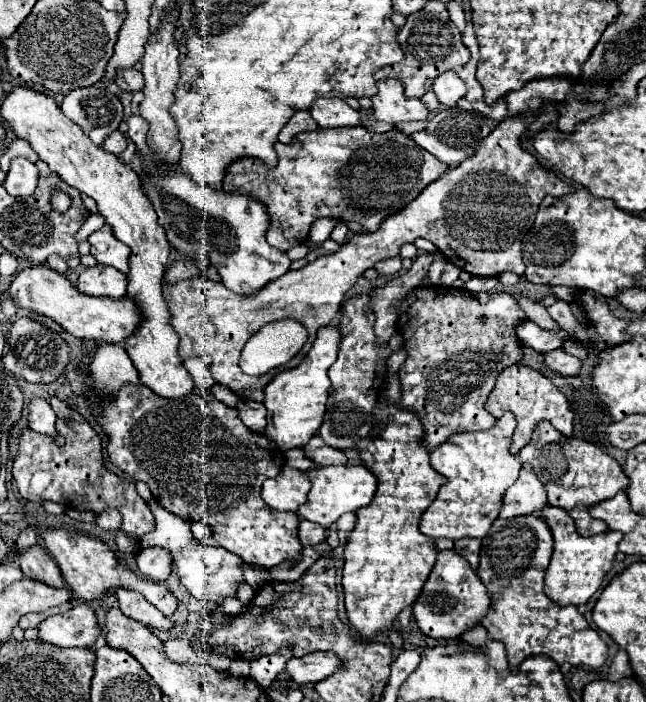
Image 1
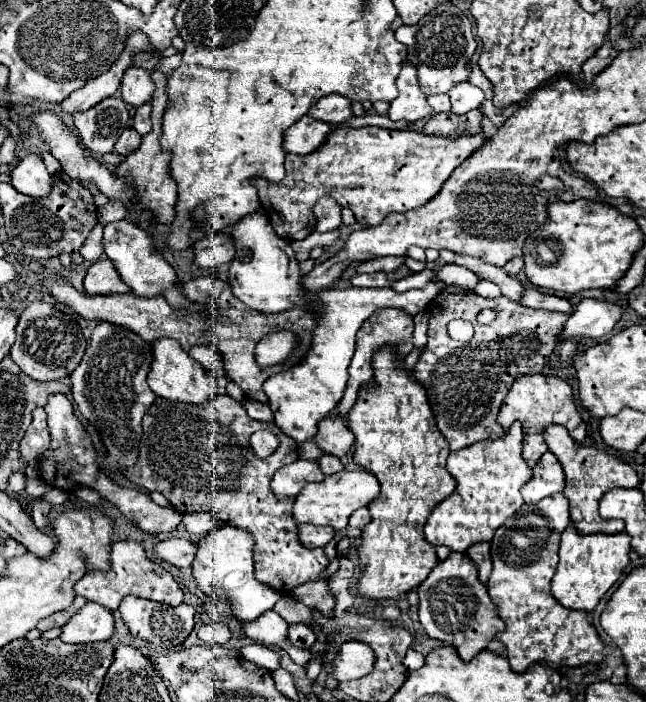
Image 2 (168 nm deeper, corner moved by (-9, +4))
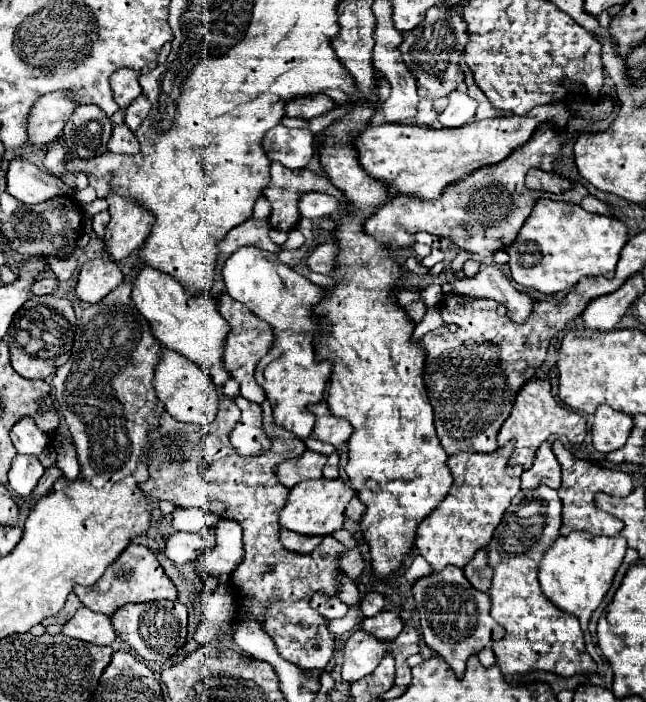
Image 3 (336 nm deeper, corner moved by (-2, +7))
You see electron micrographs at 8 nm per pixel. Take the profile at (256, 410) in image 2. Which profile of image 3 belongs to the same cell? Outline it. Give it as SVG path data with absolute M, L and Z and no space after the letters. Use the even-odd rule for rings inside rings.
M237 396L235 404L241 410L241 418L230 433L230 441L239 456L259 456L259 452L267 452L271 448L271 440L267 440L263 424L261 424L261 406Z

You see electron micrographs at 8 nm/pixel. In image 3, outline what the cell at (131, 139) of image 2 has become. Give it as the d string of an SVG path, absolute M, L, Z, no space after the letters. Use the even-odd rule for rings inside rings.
M117 124L113 128L107 148L109 148L109 152L115 152L115 154L137 154L139 142L137 142L135 134L125 124Z

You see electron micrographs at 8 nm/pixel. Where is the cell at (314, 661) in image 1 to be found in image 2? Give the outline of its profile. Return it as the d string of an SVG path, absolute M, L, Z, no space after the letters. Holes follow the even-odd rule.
M348 641L342 645L336 663L334 663L334 677L338 681L350 681L350 679L358 679L364 677L366 673L372 671L374 667L374 651L370 649L370 645L362 643L362 641Z

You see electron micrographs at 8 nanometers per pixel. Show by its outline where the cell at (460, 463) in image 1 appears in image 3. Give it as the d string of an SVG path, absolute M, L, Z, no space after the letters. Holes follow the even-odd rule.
M511 440L491 454L459 452L449 456L447 466L453 474L453 486L443 502L419 524L415 534L419 554L433 566L435 572L443 570L447 564L463 568L479 548L489 544L509 502L519 494L519 476L523 468L509 466L513 450L514 441Z

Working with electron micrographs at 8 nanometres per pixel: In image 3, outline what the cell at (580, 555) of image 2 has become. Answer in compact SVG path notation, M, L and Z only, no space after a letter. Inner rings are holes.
M571 532L567 536L559 536L539 564L539 584L543 594L559 610L577 616L583 632L587 632L591 612L601 604L603 596L607 594L613 576L623 562L625 550L627 542L621 534L593 536L591 532Z

